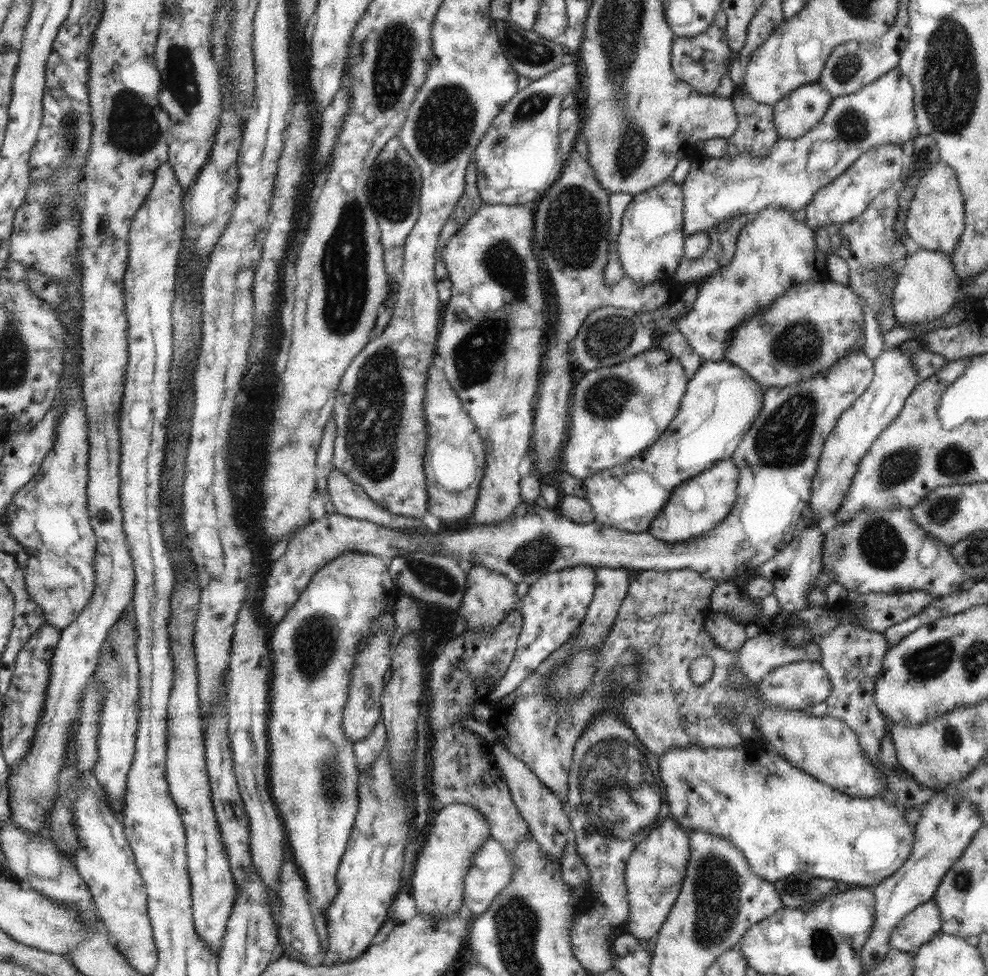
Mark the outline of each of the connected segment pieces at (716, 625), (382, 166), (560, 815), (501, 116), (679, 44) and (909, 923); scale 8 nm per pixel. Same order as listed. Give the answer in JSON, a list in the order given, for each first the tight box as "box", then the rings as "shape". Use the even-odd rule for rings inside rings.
[{"box":[702,612,748,653],"shape":[[[708,612],[704,616],[702,628],[722,647],[737,653],[748,639],[745,628],[734,623],[728,614]]]},{"box":[366,136,422,285],"shape":[[[397,136],[391,138],[374,159],[368,180],[366,180],[366,188],[368,208],[373,211],[381,232],[381,245],[384,248],[383,261],[392,285],[400,283],[403,277],[406,237],[420,216],[419,202],[422,183],[419,166],[402,146],[400,139]]]},{"box":[489,740,572,864],"shape":[[[495,740],[489,743],[489,746],[495,760],[497,760],[497,765],[502,769],[502,774],[506,777],[508,789],[512,794],[512,801],[518,808],[520,817],[528,823],[534,842],[540,846],[540,850],[548,858],[548,862],[560,864],[564,848],[572,840],[571,823],[570,818],[566,816],[568,810],[565,803],[558,801],[558,797],[550,789],[546,789],[544,784],[540,783],[538,776],[527,768],[526,763],[510,754],[501,742]]]},{"box":[473,58,580,205],"shape":[[[572,58],[555,71],[545,74],[539,80],[530,82],[526,88],[519,90],[490,123],[490,128],[473,150],[473,164],[477,170],[477,187],[484,204],[524,205],[530,200],[540,200],[550,185],[559,178],[563,170],[565,157],[559,147],[559,116],[563,109],[563,100],[568,94],[573,95],[580,80]]]},{"box":[671,25,731,95],"shape":[[[708,25],[706,30],[693,37],[675,37],[671,50],[671,67],[682,82],[694,87],[699,94],[713,95],[714,90],[720,86],[722,76],[727,73],[727,66],[731,69],[731,51],[725,30],[717,25]]]},{"box":[889,898,942,952],"shape":[[[933,898],[914,908],[890,935],[889,945],[894,950],[915,952],[925,942],[941,932],[942,919]]]}]

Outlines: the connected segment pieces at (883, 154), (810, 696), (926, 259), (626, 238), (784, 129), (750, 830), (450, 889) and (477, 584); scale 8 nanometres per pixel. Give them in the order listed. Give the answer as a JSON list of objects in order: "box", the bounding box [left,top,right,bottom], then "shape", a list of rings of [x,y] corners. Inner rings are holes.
[{"box":[805,144,906,230],"shape":[[[902,144],[873,146],[861,154],[838,178],[814,193],[805,206],[805,223],[815,230],[858,218],[878,194],[887,188],[898,186],[906,161]]]},{"box":[757,662,832,711],"shape":[[[791,662],[777,666],[757,684],[757,693],[761,702],[767,706],[779,706],[786,710],[807,711],[809,706],[825,702],[830,696],[832,683],[820,662]]]},{"box":[892,249,962,326],"shape":[[[919,249],[908,253],[898,270],[896,286],[893,290],[892,309],[900,325],[927,326],[935,319],[941,319],[956,304],[962,286],[955,274],[950,254]]]},{"box":[615,180,685,285],"shape":[[[672,180],[661,182],[633,195],[621,218],[615,250],[626,276],[637,285],[649,285],[672,277],[679,260],[685,258],[683,233],[683,190]],[[650,224],[658,224],[650,228]]]},{"box":[773,81,834,139],"shape":[[[817,81],[788,94],[773,106],[773,121],[780,138],[795,139],[821,121],[834,100]]]},{"box":[659,743,913,887],"shape":[[[740,743],[726,748],[676,747],[666,750],[659,762],[666,786],[670,817],[686,832],[706,831],[730,840],[748,860],[751,869],[770,881],[782,880],[795,872],[827,878],[844,884],[875,887],[894,874],[910,857],[913,830],[901,810],[882,797],[850,797],[810,774],[792,766],[773,748],[761,743]]]},{"box":[409,802,490,922],"shape":[[[454,802],[444,807],[436,807],[432,812],[424,836],[428,841],[423,850],[416,850],[409,870],[418,915],[428,915],[437,922],[448,919],[463,910],[464,877],[471,867],[474,854],[490,836],[490,823],[484,815],[471,805]]]},{"box":[456,565,521,630],"shape":[[[480,565],[467,566],[466,590],[456,614],[459,627],[468,630],[493,630],[506,618],[506,615],[520,606],[521,599],[516,595],[516,584]]]}]

